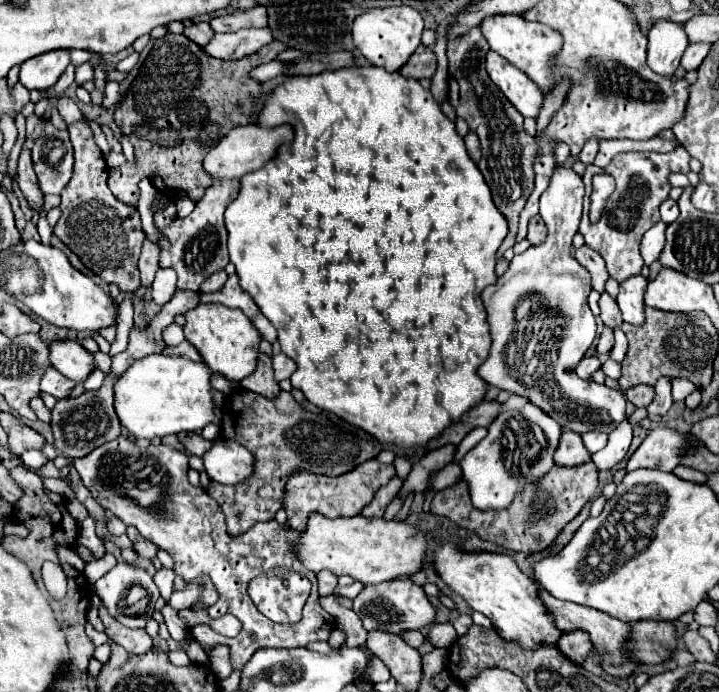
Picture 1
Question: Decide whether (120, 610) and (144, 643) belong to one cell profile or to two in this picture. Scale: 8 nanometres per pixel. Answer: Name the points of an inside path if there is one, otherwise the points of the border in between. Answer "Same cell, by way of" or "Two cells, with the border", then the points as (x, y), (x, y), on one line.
Two cells, with the border (103, 604), (107, 607), (109, 614), (121, 624), (127, 625), (129, 628), (145, 629)

